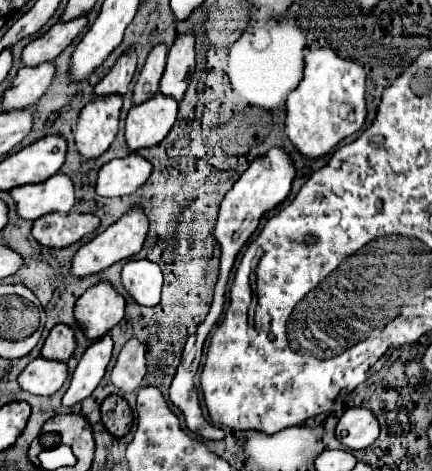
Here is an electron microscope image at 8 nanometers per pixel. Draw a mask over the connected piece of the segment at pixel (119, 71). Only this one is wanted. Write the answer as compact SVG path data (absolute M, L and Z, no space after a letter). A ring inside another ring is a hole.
M132 46L116 60L110 72L96 84L94 94L126 94L134 70L136 70L136 50Z

